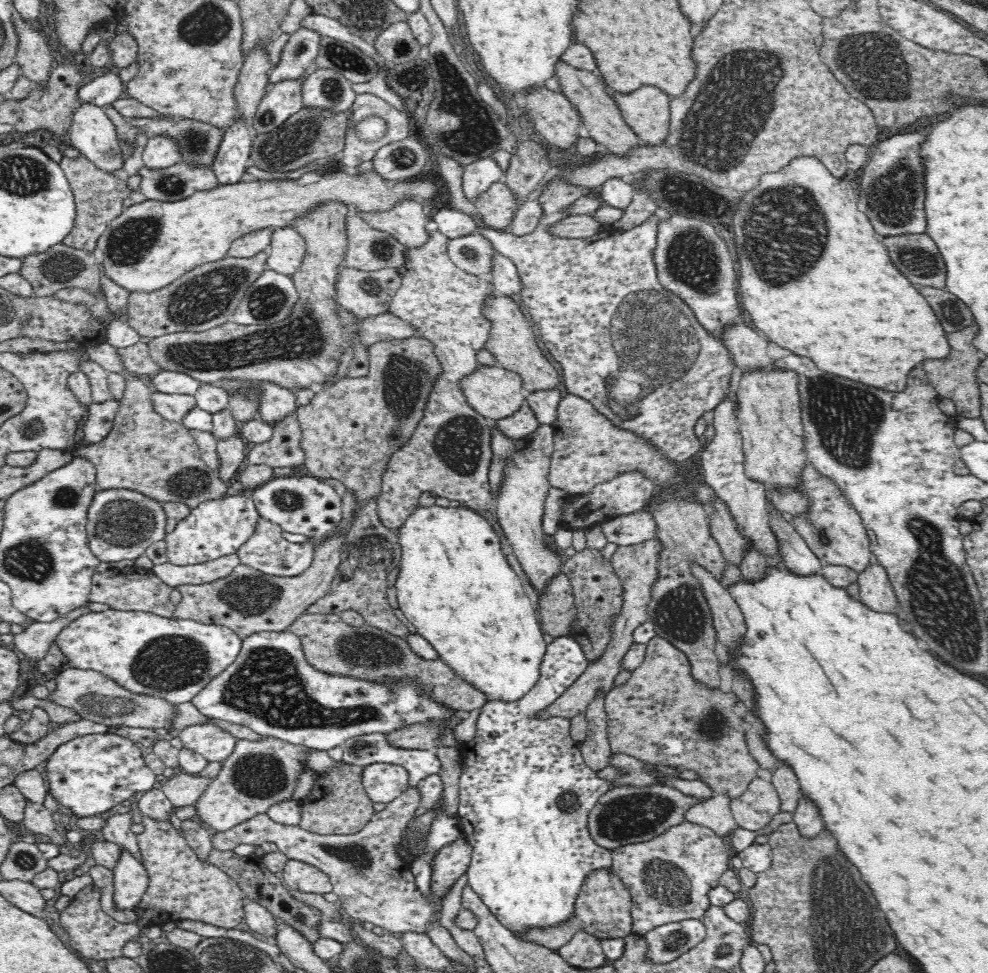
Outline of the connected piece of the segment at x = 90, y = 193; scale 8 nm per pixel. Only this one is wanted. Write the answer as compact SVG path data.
M82 154L75 158L63 156L59 165L70 183L76 206L74 226L62 242L72 248L95 252L100 234L108 228L109 222L122 214L123 203L132 190L121 174L110 174L98 169Z

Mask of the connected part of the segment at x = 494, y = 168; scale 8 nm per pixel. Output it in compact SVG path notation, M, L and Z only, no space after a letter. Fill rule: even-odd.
M486 156L463 165L463 189L470 202L490 188L490 184L503 180L504 170L493 156Z

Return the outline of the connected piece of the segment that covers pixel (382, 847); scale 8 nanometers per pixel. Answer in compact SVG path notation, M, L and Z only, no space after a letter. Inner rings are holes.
M408 787L406 792L397 796L386 807L373 814L370 822L359 830L356 834L341 835L321 835L299 828L298 825L284 825L274 821L267 813L256 814L249 820L234 826L224 832L216 831L211 836L212 846L219 851L234 850L238 844L261 845L263 842L274 842L282 854L289 859L307 862L312 866L317 866L325 872L333 884L333 892L338 895L338 905L348 912L348 916L363 922L372 922L374 926L380 926L383 930L389 930L392 934L398 935L402 932L426 933L434 926L440 925L442 912L442 899L432 900L423 895L416 886L414 873L410 862L399 855L401 837L405 833L408 822L415 817L414 810L420 806L420 795L416 787Z

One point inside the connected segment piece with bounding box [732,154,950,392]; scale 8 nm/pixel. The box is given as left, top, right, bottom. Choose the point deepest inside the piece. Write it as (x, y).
(815, 277)

